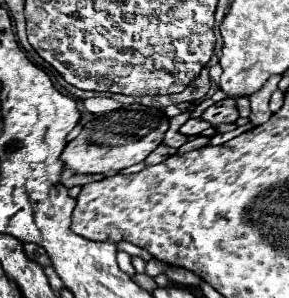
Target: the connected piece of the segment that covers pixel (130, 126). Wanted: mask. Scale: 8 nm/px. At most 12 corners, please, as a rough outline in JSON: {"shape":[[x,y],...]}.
{"shape":[[128,106],[96,116],[60,160],[114,176],[158,148],[168,116]]}

